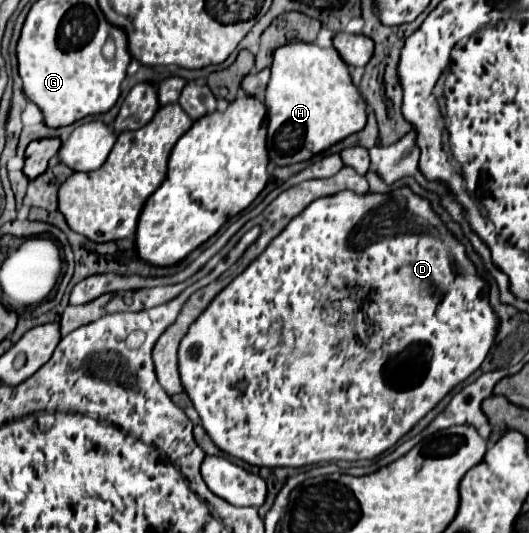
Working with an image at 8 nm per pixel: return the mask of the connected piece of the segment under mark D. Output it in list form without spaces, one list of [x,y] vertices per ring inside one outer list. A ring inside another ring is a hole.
[[[400,188],[392,194],[364,194],[364,196],[344,190],[336,196],[320,198],[309,204],[198,316],[198,320],[190,326],[188,334],[182,338],[178,350],[180,378],[186,394],[190,396],[194,408],[202,418],[202,426],[206,428],[214,444],[220,450],[228,452],[230,456],[242,458],[248,464],[270,466],[270,468],[276,466],[302,468],[318,462],[370,460],[382,454],[384,450],[392,448],[458,382],[466,380],[474,370],[480,368],[488,350],[494,344],[496,328],[498,328],[498,316],[492,312],[486,300],[486,282],[476,276],[476,268],[468,260],[464,246],[456,242],[456,238],[446,230],[444,222],[432,212],[428,200],[418,198],[408,188]],[[356,297],[368,298],[370,300],[368,308],[366,305],[356,309],[354,303]],[[258,334],[262,334],[264,350],[260,348],[248,350],[248,344],[256,344],[250,342],[248,338],[250,336],[254,338]]]

